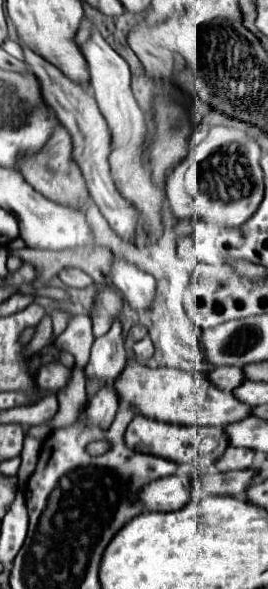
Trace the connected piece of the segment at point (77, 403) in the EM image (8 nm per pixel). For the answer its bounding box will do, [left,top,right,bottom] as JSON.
[30,366,88,440]

